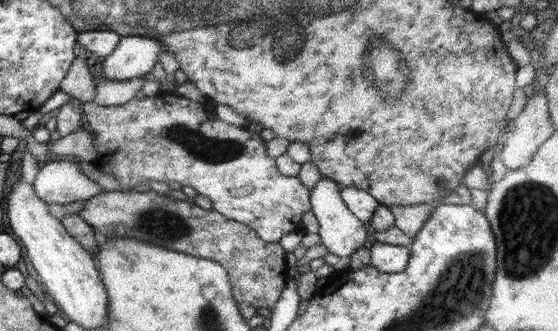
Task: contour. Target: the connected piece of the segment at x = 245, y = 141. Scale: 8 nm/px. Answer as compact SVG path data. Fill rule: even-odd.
M160 91L156 96L134 98L118 106L101 106L83 102L76 105L76 113L84 113L87 128L92 131L97 151L94 164L100 171L111 169L115 179L126 187L143 181L177 181L205 195L213 203L213 209L230 220L251 227L264 241L279 242L287 233L302 230L302 215L311 210L309 189L299 177L280 173L277 163L267 154L266 141L253 127L228 124L218 118L215 110L206 102L196 102L177 93Z

